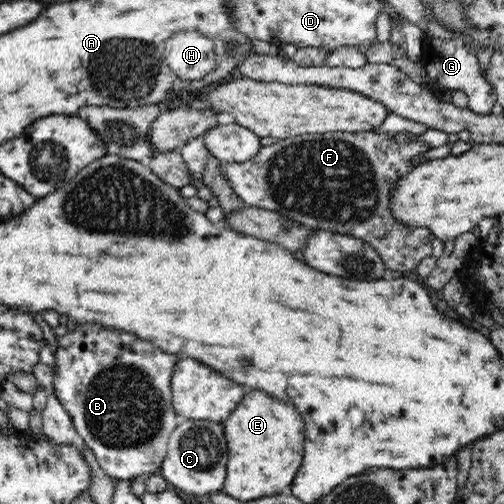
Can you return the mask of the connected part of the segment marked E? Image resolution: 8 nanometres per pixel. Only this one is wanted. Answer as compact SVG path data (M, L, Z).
M250 390L242 404L232 412L230 418L226 418L223 425L223 433L228 444L228 462L226 462L226 478L221 491L228 496L237 498L242 502L251 501L270 495L278 495L283 488L290 486L296 470L302 464L304 456L304 422L296 406L278 402L270 394L264 394L260 390Z

